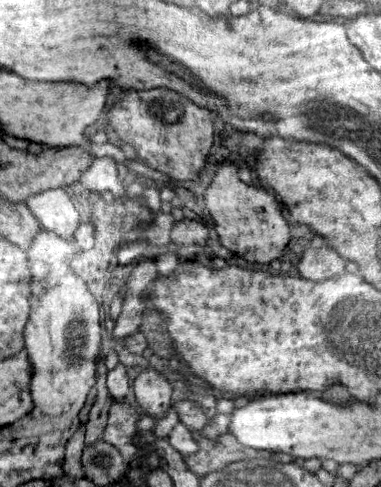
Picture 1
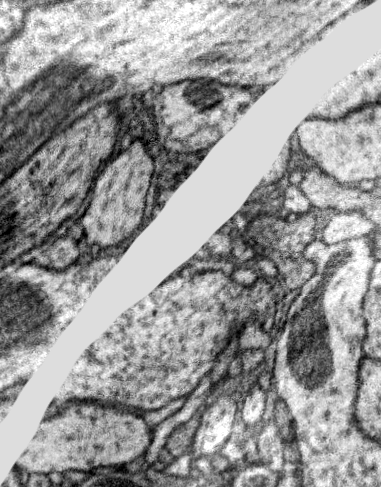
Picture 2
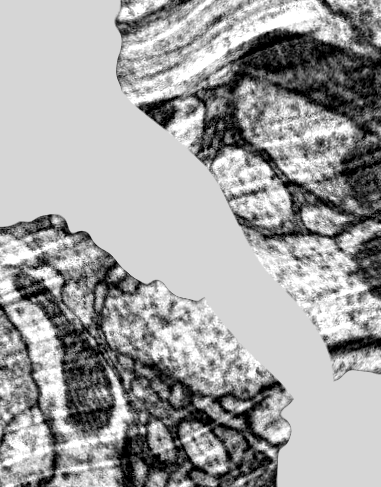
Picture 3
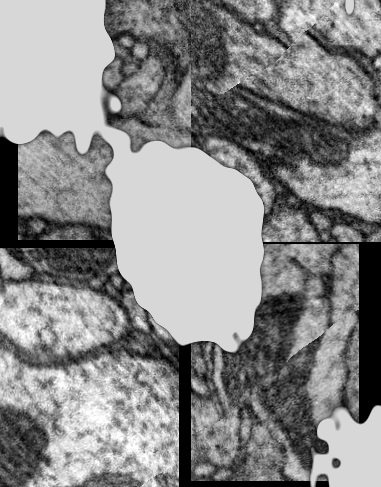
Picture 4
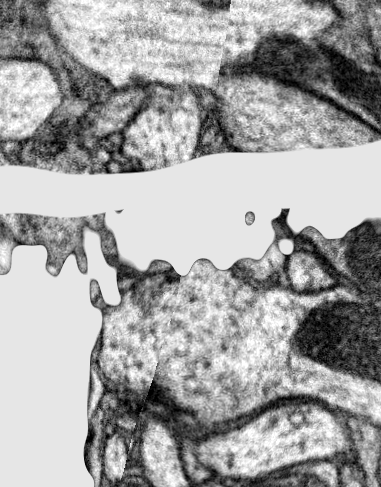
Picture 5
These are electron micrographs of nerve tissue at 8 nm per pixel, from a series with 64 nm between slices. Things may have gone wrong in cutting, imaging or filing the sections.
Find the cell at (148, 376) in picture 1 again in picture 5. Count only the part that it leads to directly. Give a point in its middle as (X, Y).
(159, 459)

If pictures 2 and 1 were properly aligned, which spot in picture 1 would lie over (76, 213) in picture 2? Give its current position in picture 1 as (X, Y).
(299, 226)

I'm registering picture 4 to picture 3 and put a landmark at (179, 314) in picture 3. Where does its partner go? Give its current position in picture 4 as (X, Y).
(160, 441)

